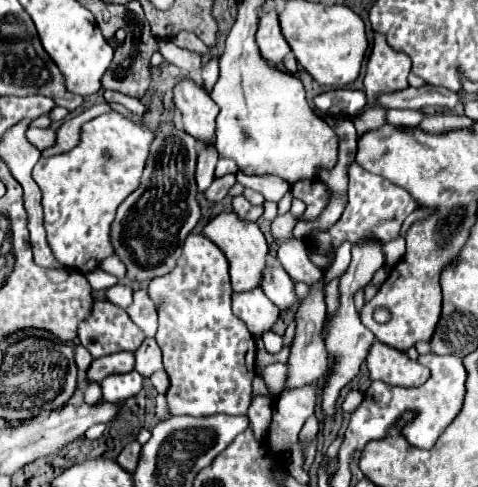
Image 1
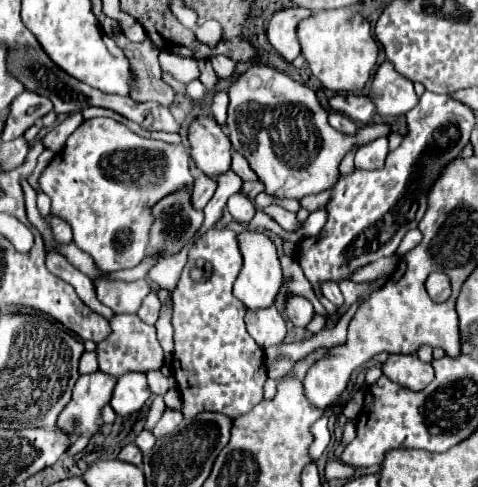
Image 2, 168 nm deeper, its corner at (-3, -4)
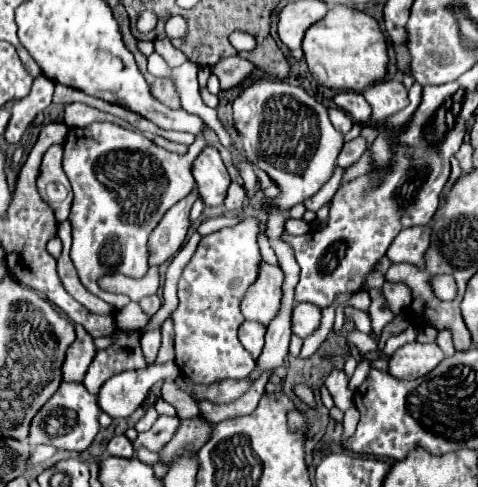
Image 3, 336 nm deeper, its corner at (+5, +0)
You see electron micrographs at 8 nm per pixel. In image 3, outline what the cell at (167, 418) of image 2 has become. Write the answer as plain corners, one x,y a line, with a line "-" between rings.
160,416
148,432
138,434
138,438
134,440
134,450
146,448
146,450
152,450
152,452
160,452
172,440
178,426
180,426
180,418

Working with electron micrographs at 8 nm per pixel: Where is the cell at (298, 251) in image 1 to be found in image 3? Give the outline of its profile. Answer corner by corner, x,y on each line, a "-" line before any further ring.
346,308
346,316
350,316
356,324
356,328
364,334
372,334
372,320
366,312
360,312
360,310
354,310
354,308

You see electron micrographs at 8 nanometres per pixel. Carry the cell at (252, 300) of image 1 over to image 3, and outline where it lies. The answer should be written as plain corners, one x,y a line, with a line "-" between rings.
244,322
240,326
240,342
242,346
254,356
258,358
260,356
260,350
264,348
264,334
266,334
266,326
258,324
258,322

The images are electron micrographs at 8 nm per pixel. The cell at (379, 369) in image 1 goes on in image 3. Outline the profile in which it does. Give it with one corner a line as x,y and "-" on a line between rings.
412,342
390,356
390,374
400,380
414,380
432,372
444,360
436,344

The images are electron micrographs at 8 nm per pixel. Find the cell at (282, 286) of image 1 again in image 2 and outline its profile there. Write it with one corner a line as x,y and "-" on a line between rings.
292,294
292,302
288,302
288,310
286,310
286,318
294,324
294,326
300,326
300,328
306,328
308,322
312,320
314,316
314,310
312,310
312,304
304,298
304,296
298,296
298,294

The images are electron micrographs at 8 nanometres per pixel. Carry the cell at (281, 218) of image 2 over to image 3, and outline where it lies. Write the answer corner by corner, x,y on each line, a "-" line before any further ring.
290,218
290,220
286,222
286,230
288,230
288,234
306,234
306,232
310,230
310,224
306,224
304,220
294,220
294,218

